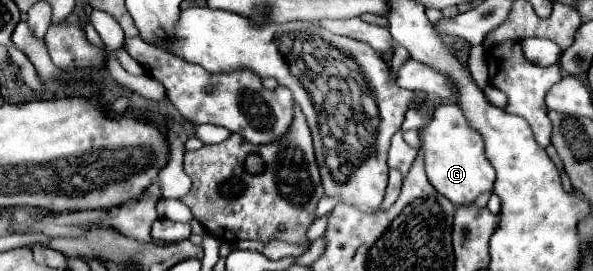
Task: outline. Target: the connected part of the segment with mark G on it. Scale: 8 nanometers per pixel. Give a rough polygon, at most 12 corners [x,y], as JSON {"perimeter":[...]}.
{"perimeter":[[456,103],[420,131],[426,175],[454,205],[492,191],[482,135]]}

